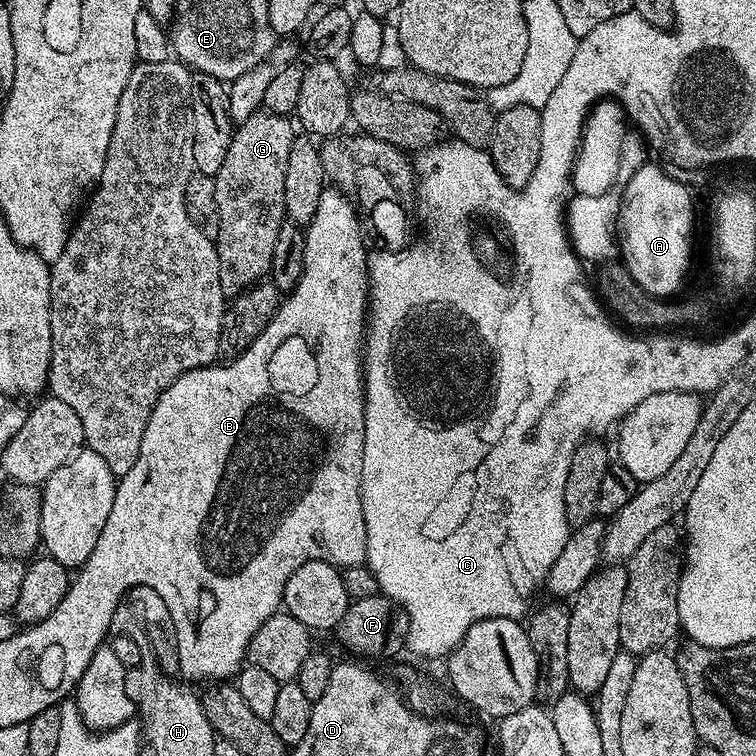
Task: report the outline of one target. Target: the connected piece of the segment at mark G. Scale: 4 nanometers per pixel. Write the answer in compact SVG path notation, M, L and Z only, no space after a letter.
M261 110L250 114L250 118L246 118L246 122L235 125L232 133L232 141L226 150L226 159L222 161L222 166L218 170L218 174L214 180L215 201L218 208L218 234L214 239L216 253L218 254L218 262L220 263L220 281L222 282L222 290L226 294L239 294L245 288L252 287L253 284L259 284L272 271L272 259L274 258L274 242L278 242L278 230L282 221L285 219L284 211L284 195L286 194L286 161L290 155L290 146L294 139L294 124L288 116L279 116L267 110Z

